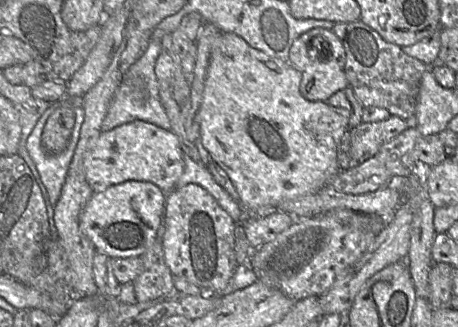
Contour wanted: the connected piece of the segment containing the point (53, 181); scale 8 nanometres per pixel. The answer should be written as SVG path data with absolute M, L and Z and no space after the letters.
M65 96L59 101L50 103L49 107L40 116L32 132L26 140L26 149L32 158L40 179L48 193L49 201L54 206L58 201L64 185L70 162L77 147L81 126L85 114L82 110L81 122L77 132L72 133L66 148L57 155L47 154L41 144L41 135L49 116L63 103L70 102L74 108L80 106L82 98L69 98Z

